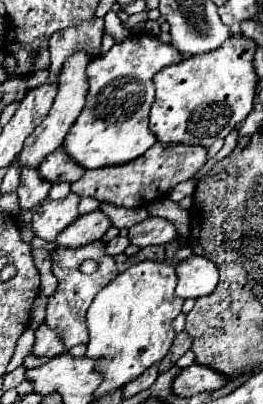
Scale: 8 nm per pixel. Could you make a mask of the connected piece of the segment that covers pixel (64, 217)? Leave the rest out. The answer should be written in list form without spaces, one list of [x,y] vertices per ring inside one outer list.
[[[70,193],[62,201],[46,201],[32,217],[32,229],[34,235],[54,243],[56,237],[78,219],[78,203],[80,197],[76,193]]]

